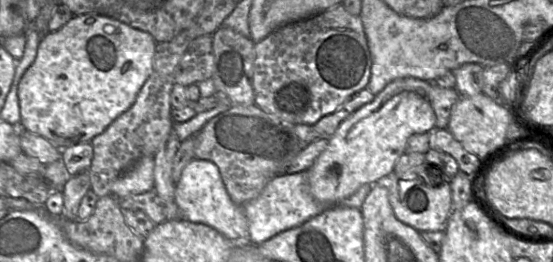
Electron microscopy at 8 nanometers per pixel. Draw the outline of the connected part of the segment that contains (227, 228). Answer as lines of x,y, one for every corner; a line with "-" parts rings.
205,159
192,160
175,186
175,201
184,219
213,227
233,241
249,241
249,224
243,207
231,199
218,166

